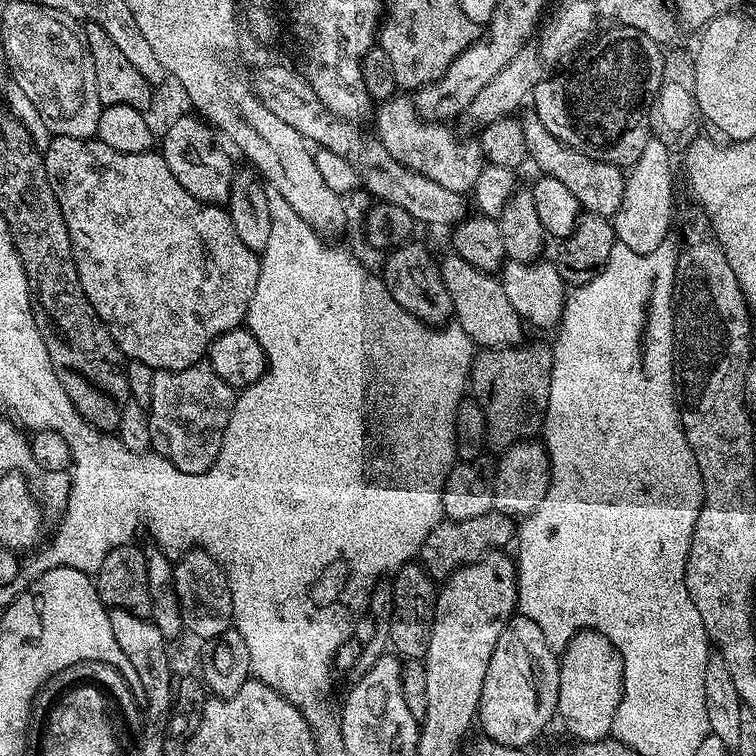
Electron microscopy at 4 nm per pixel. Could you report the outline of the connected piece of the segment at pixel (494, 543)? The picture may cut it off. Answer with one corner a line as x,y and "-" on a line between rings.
495,510
479,515
478,518
464,520
441,519
426,536
426,540
420,547
418,558
432,578
438,582
446,580
456,571
467,564
473,564
492,549
504,546
508,541
515,539
515,519

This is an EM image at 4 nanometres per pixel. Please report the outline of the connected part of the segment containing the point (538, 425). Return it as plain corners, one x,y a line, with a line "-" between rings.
521,342
515,346
500,346
489,352
492,353
485,364
480,358
473,359
470,392
479,399
480,408
484,412
488,444
498,450
505,450
535,437
543,429
550,398
552,349
547,343

